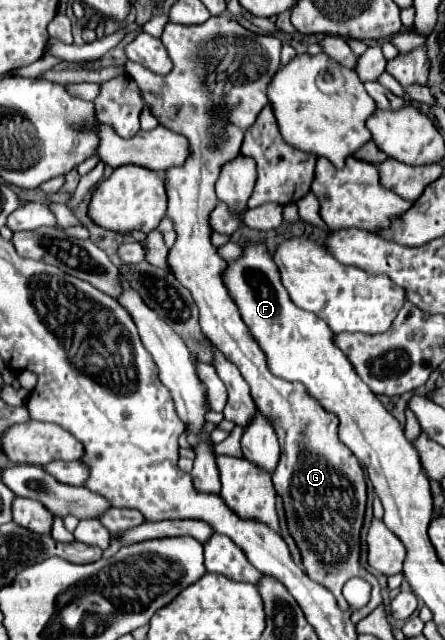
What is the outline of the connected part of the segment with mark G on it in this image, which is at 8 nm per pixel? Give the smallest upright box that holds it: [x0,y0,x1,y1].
[126,16,382,624]

